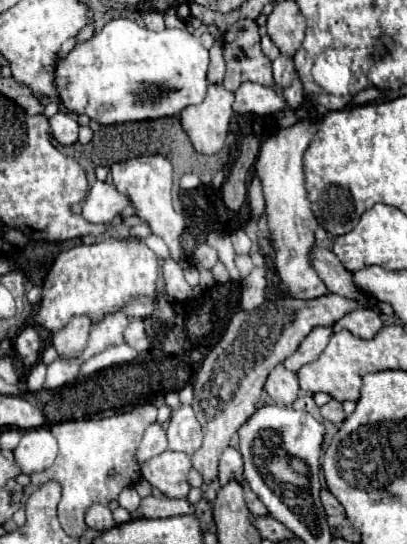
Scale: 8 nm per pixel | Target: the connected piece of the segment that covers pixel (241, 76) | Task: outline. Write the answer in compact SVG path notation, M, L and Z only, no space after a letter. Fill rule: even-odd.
M239 19L233 23L223 37L223 49L227 63L223 81L225 89L237 91L237 87L245 81L273 85L271 61L261 51L259 31L253 19Z

